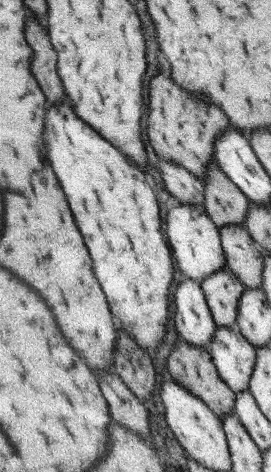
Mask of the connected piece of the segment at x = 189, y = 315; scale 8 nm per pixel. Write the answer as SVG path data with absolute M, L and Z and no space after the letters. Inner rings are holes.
M188 277L175 288L175 325L183 341L207 348L216 332L216 323L198 283Z

